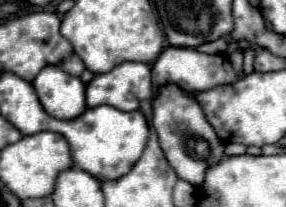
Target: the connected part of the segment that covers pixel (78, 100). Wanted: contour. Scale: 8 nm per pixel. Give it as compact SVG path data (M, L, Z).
M46 65L32 85L46 113L56 119L74 119L86 109L86 85L80 81L80 77L68 75L58 65Z

